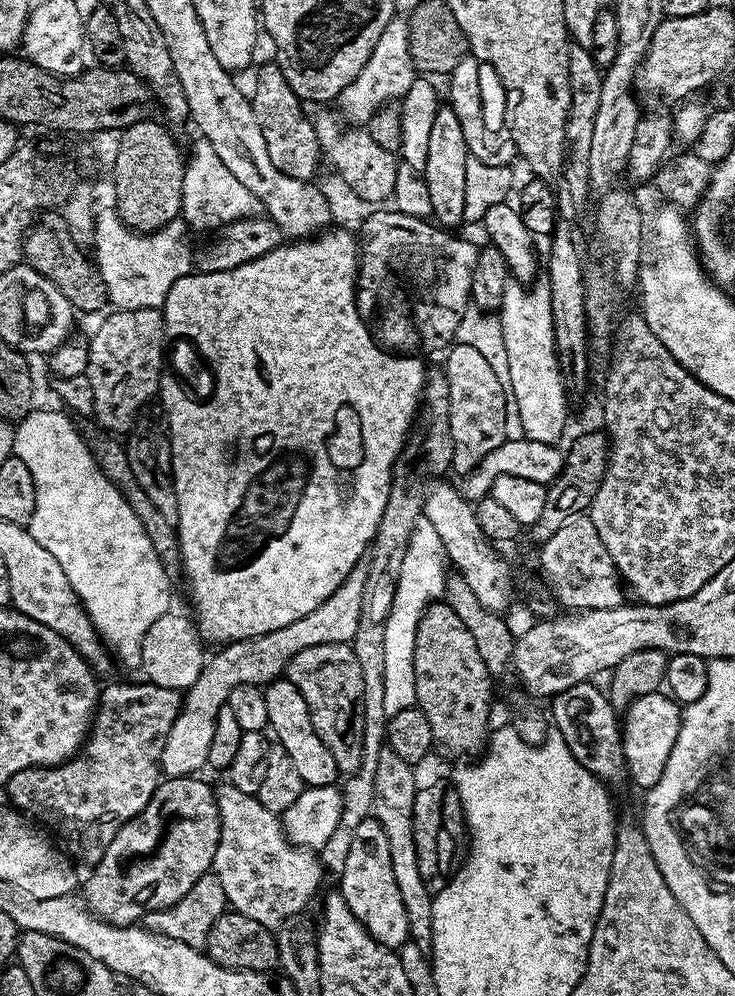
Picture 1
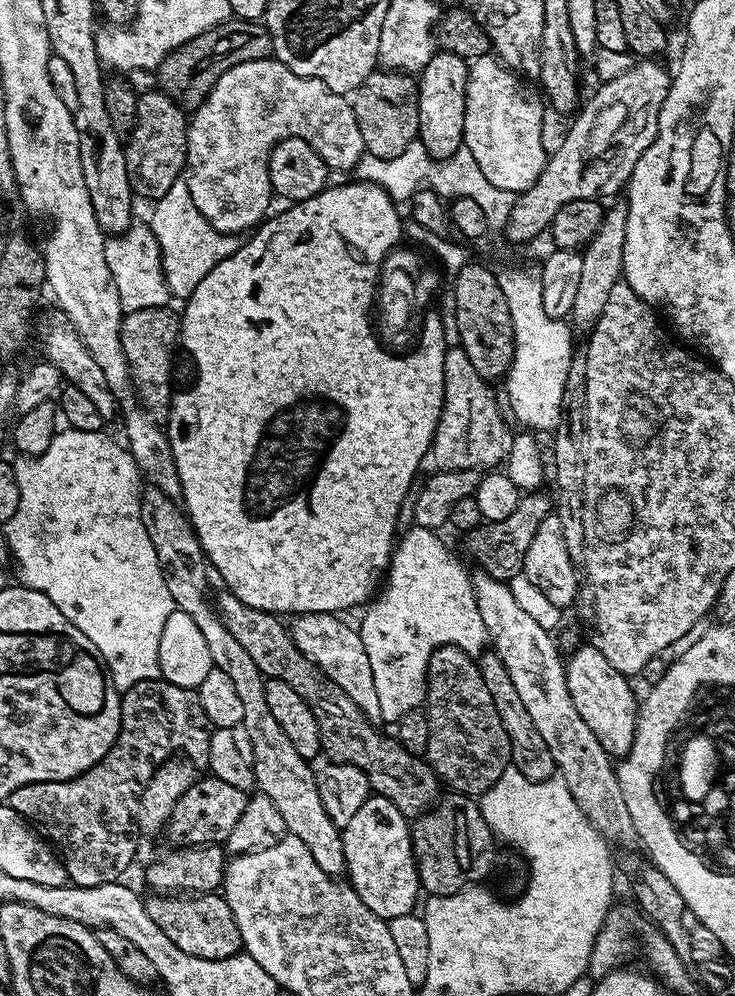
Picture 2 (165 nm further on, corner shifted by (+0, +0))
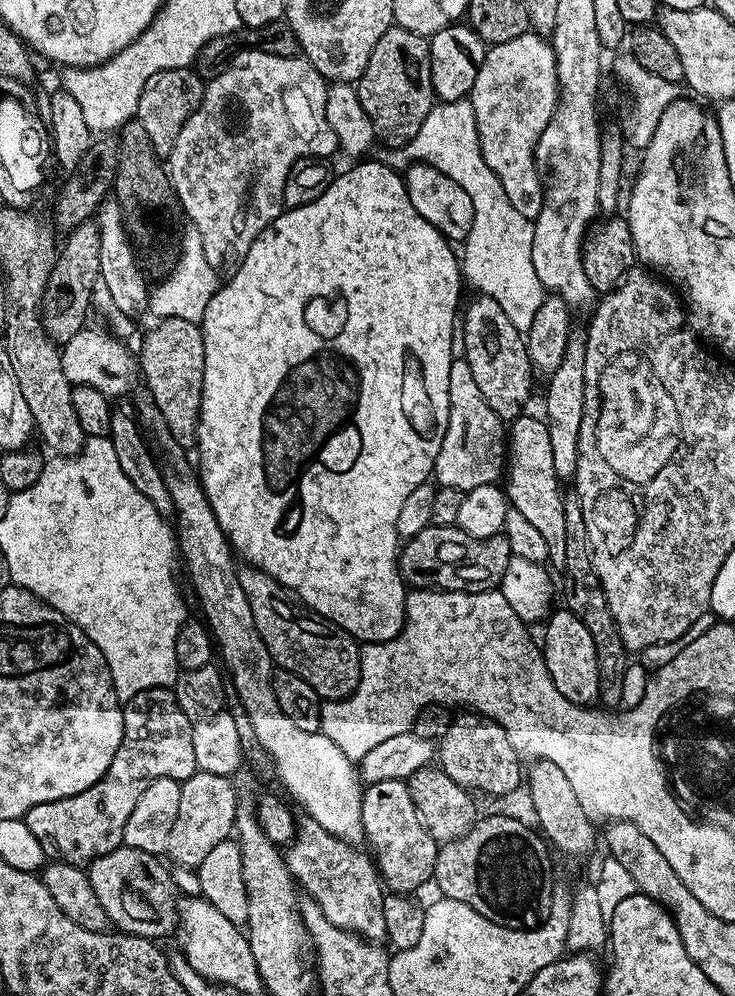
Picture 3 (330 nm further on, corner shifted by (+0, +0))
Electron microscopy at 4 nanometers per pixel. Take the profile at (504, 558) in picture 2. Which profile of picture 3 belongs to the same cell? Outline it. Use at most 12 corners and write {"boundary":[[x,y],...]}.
{"boundary":[[437,524],[407,537],[413,589],[487,592],[513,554],[503,536]]}

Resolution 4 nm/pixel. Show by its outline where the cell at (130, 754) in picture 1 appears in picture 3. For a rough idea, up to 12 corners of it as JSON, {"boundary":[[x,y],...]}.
{"boundary":[[172,688],[126,701],[90,790],[22,817],[49,861],[123,845],[142,790],[199,771]]}

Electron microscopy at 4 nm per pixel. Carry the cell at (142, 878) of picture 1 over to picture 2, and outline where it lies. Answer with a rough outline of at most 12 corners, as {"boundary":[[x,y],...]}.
{"boundary":[[208,774],[178,798],[172,846],[223,845],[248,796]]}

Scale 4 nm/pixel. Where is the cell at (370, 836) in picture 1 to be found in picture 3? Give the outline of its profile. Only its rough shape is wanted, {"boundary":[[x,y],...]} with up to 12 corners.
{"boundary":[[407,783],[367,785],[364,840],[383,887],[412,894],[438,842]]}

